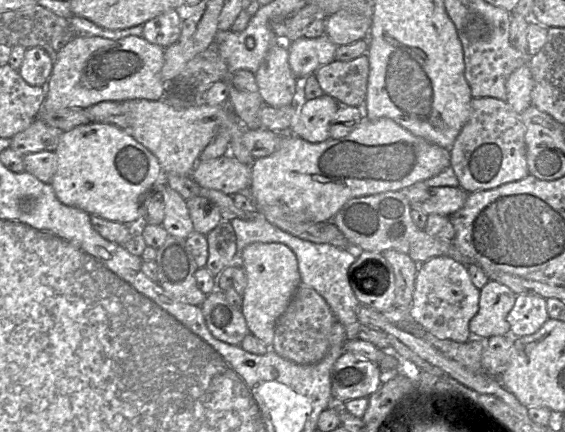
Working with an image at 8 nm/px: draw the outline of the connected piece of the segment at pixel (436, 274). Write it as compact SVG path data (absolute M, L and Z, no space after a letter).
M437 256L419 265L408 311L417 324L435 337L465 342L471 338L469 322L478 312L479 297L480 290L472 283L463 262Z

